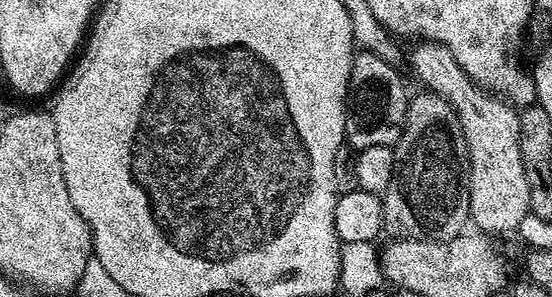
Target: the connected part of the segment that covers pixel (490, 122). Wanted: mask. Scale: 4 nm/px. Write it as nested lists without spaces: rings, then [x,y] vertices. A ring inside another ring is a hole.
[[[417,41],[410,50],[410,66],[431,93],[442,96],[456,111],[460,134],[468,145],[468,217],[477,231],[489,236],[524,225],[531,208],[529,172],[519,151],[520,114],[511,101],[484,89],[454,60],[454,52],[437,42]]]

